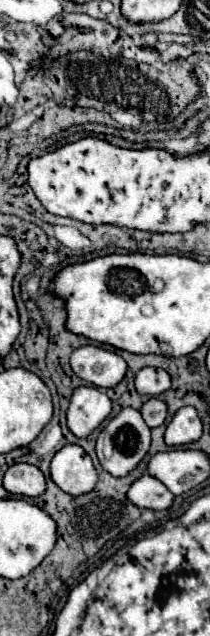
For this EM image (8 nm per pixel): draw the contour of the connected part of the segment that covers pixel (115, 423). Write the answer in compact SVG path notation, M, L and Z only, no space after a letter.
M124 407L114 419L110 419L110 423L102 429L96 441L98 461L104 467L104 471L108 471L114 477L124 477L132 473L138 467L138 463L146 457L148 449L150 449L150 427L144 423L140 411L132 407Z

